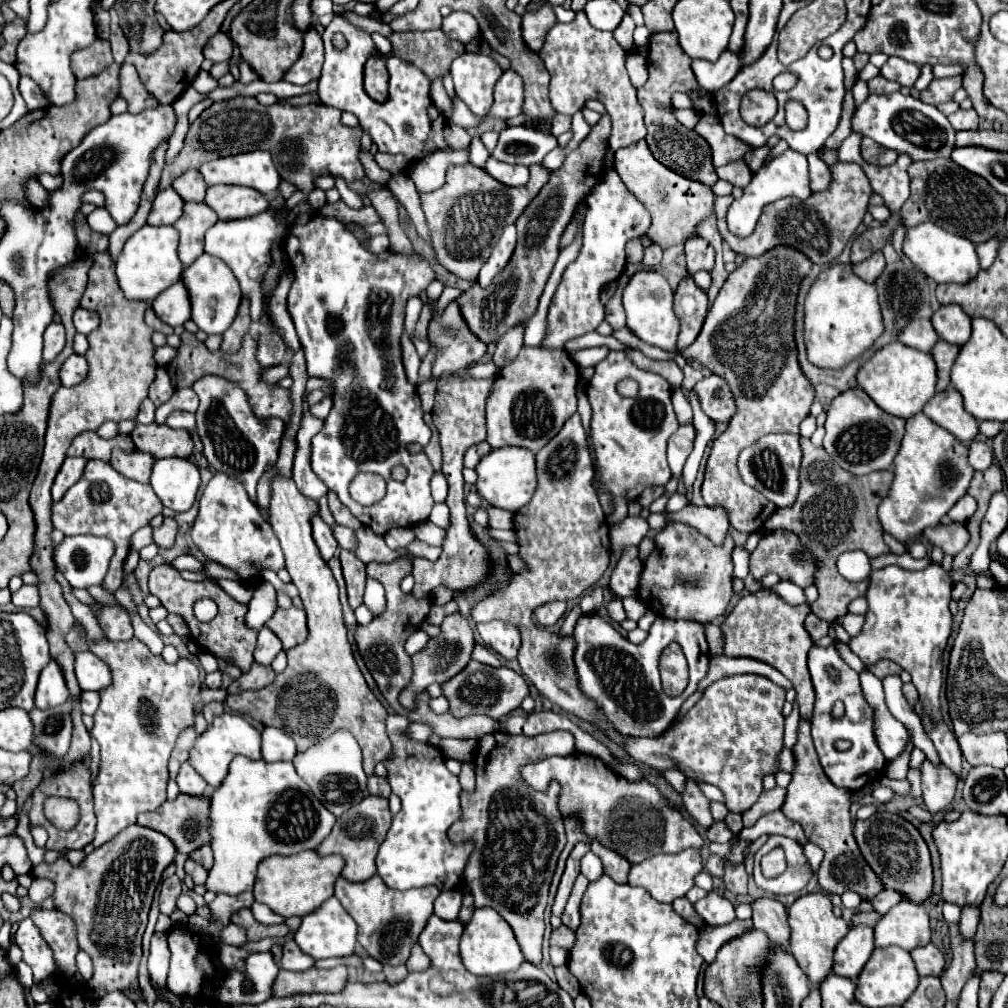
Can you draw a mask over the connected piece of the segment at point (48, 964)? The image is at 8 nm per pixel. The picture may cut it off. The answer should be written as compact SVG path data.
M22 919L16 929L16 945L22 949L22 959L28 963L34 971L34 981L42 983L46 979L52 979L56 973L60 973L54 953L50 945L46 945L42 933L36 925L32 925L32 919Z

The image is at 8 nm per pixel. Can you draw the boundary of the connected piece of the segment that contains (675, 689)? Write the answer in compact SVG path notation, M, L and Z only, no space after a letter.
M672 643L662 651L660 657L660 677L666 695L680 695L688 685L688 665L686 657L677 643Z

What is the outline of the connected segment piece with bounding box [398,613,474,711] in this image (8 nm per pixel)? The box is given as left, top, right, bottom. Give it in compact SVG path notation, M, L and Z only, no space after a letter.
M460 613L448 615L444 619L444 623L440 625L440 629L442 629L440 635L430 637L428 645L422 651L412 655L412 671L414 671L412 679L410 679L410 685L406 685L406 689L402 689L402 693L398 697L400 705L408 711L416 711L418 693L422 693L432 683L444 683L444 681L452 679L470 661L470 655L472 655L472 649L474 649L474 633L472 633L472 627L468 625L466 617L462 617Z

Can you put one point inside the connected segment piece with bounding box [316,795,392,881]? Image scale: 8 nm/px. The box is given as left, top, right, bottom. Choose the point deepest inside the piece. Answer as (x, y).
(356, 835)

